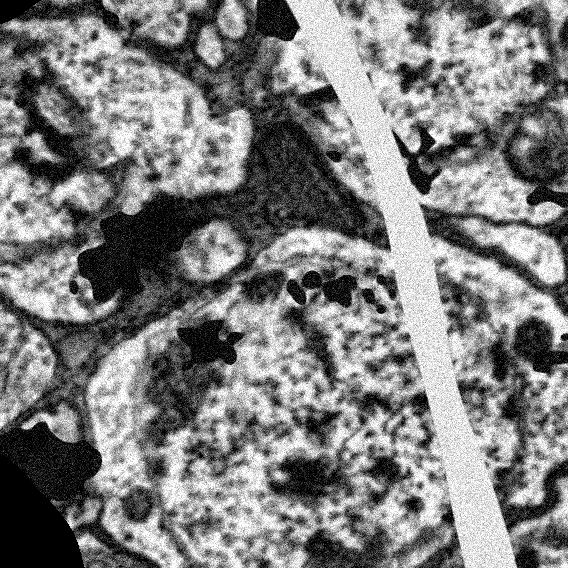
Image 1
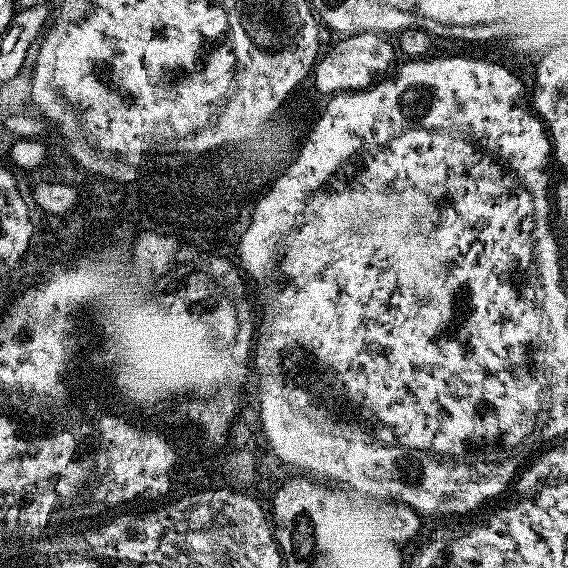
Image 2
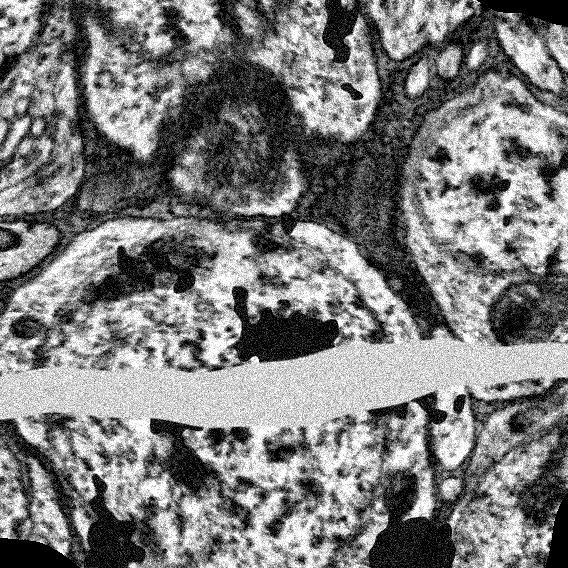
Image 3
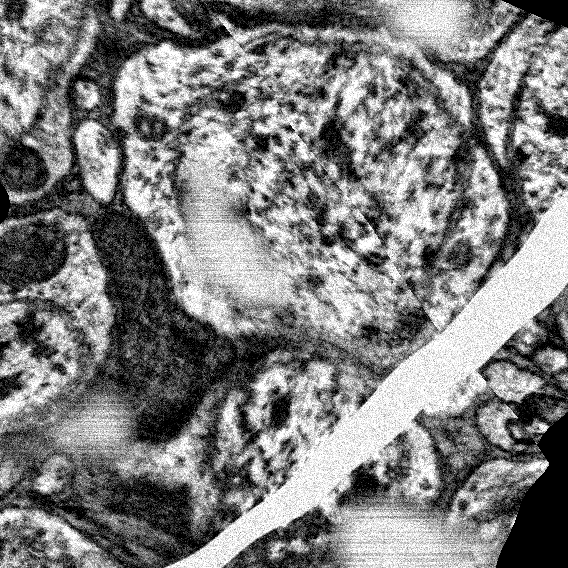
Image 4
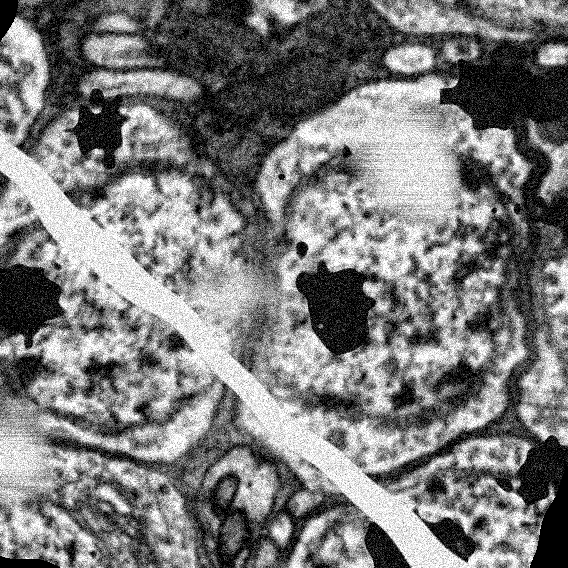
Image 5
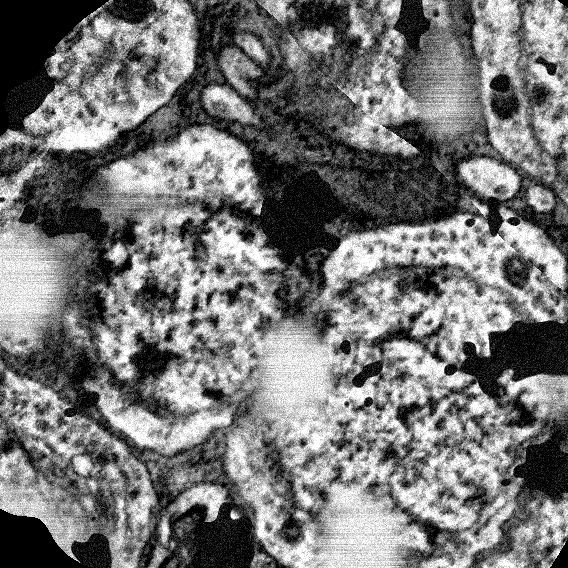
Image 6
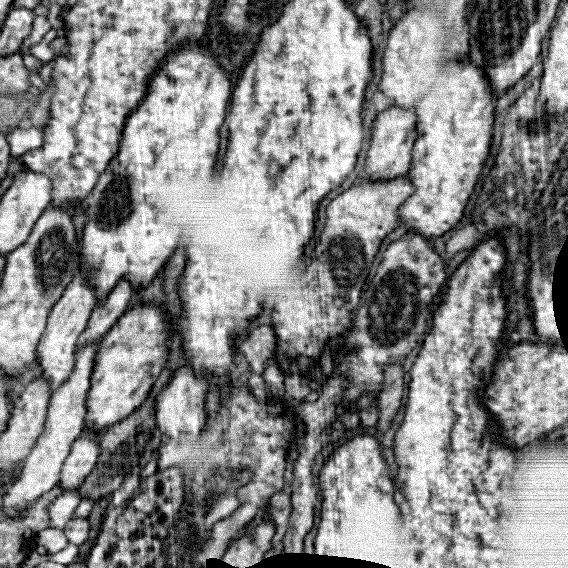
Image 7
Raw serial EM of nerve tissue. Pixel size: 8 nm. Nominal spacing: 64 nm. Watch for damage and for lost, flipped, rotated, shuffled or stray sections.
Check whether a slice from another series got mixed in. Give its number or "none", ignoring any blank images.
7

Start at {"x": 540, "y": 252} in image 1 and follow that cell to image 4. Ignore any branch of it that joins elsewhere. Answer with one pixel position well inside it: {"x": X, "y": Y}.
{"x": 100, "y": 158}

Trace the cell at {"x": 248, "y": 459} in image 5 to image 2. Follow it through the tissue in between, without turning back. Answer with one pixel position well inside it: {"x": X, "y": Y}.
{"x": 330, "y": 510}

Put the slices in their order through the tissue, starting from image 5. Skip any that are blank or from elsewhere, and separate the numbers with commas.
5, 6, 4, 2, 3, 1

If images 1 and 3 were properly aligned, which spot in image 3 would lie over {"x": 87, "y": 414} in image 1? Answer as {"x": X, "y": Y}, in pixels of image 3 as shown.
{"x": 55, "y": 248}

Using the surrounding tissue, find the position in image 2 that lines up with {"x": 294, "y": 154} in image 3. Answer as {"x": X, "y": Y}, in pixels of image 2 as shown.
{"x": 163, "y": 282}

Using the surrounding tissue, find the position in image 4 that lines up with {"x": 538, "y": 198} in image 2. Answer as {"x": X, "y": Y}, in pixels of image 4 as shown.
{"x": 277, "y": 21}

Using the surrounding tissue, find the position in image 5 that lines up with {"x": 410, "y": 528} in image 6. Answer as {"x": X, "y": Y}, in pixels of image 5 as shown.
{"x": 446, "y": 385}

